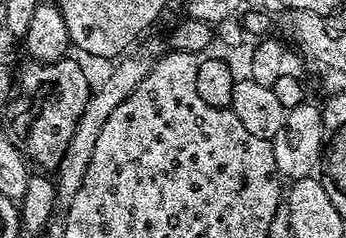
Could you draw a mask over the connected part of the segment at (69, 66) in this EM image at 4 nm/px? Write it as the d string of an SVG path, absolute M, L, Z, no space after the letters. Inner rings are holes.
M66 57L57 63L33 61L28 65L30 67L19 75L20 90L22 87L25 91L53 91L53 96L42 101L41 108L38 109L37 116L29 127L27 155L42 167L38 167L42 172L53 173L63 161L67 147L71 145L71 137L75 133L77 122L83 117L83 111L89 104L91 88L76 58Z

